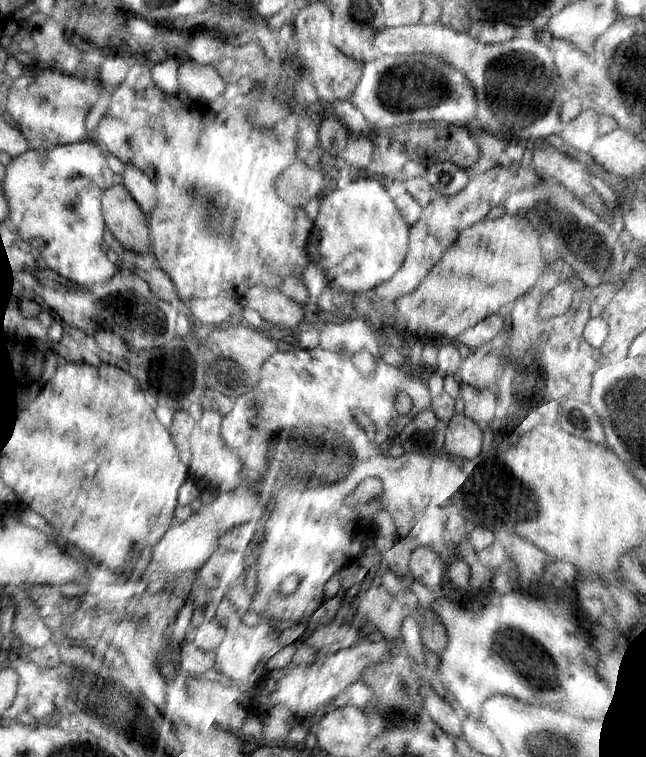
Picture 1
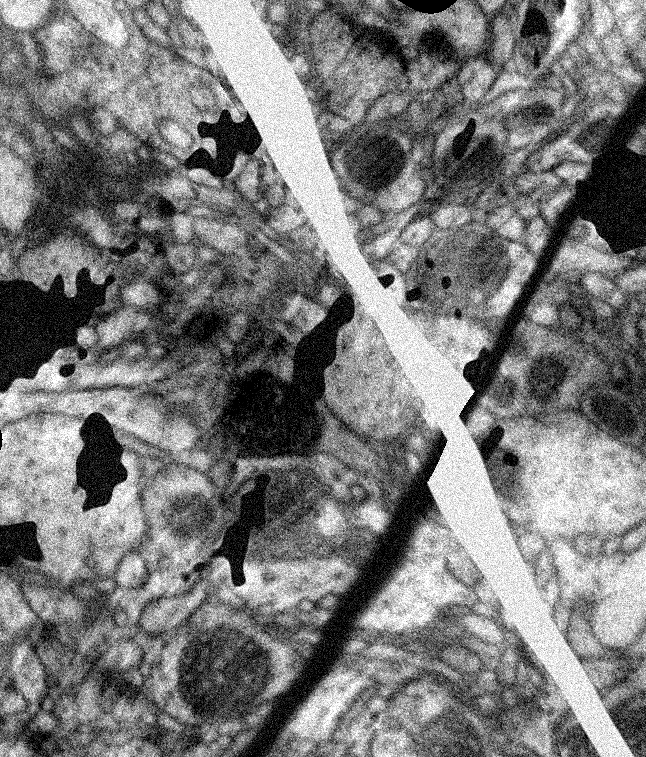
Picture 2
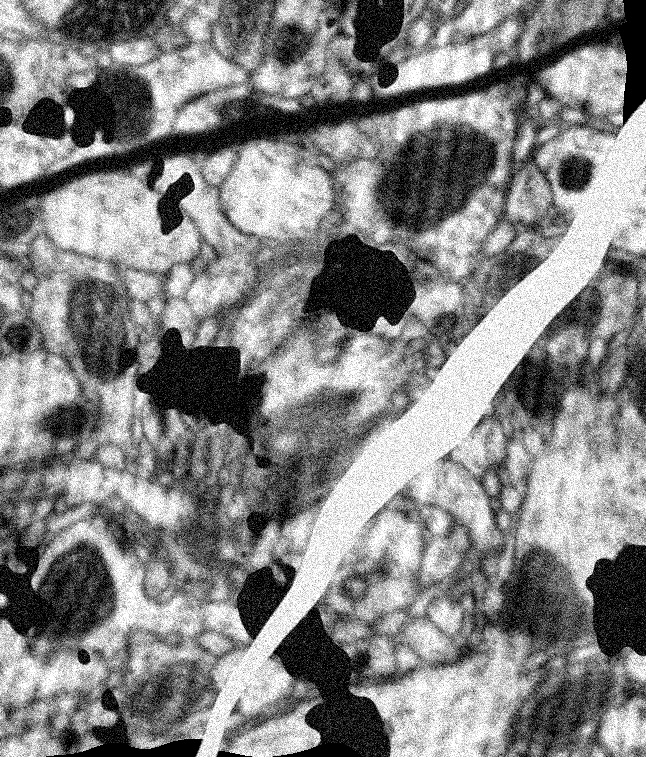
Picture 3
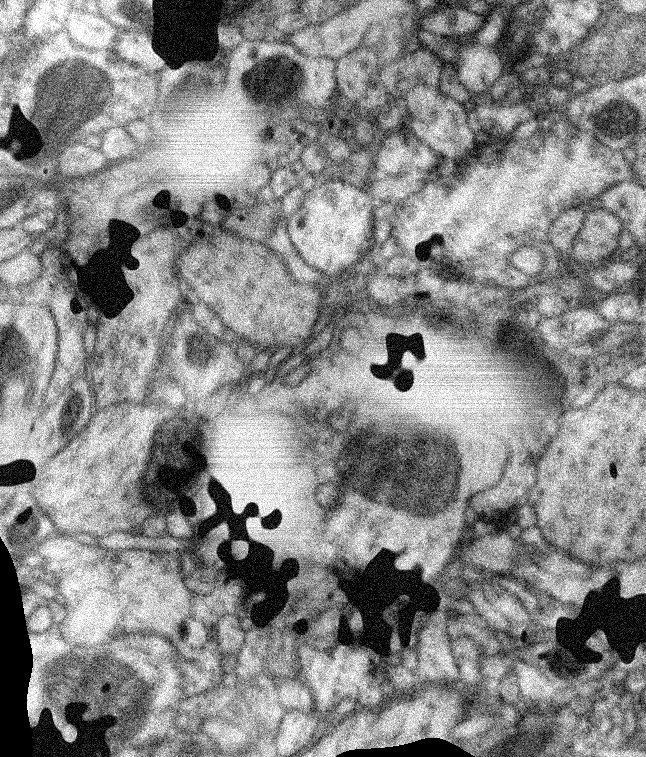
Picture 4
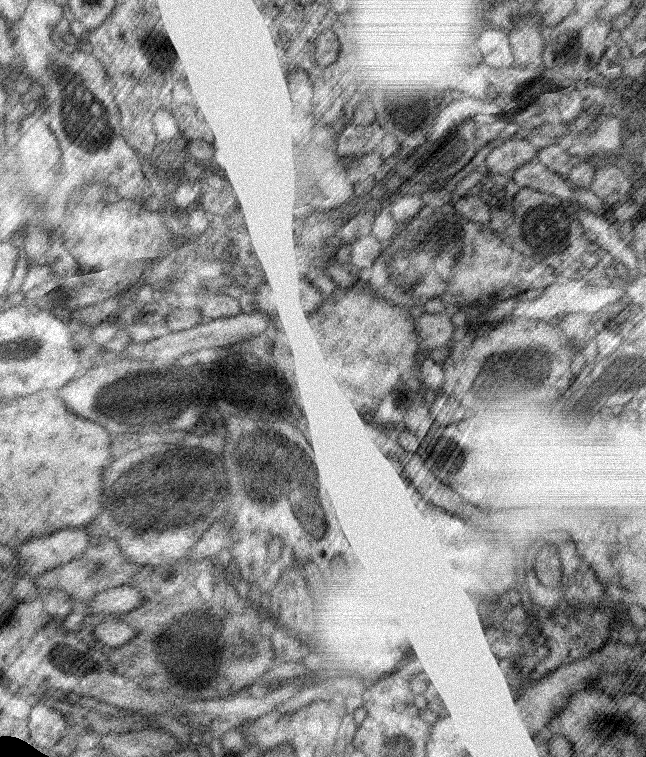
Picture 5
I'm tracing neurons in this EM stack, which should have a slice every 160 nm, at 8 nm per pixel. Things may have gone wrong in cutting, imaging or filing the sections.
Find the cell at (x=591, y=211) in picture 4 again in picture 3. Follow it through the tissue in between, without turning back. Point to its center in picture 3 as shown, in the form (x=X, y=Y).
(x=528, y=197)

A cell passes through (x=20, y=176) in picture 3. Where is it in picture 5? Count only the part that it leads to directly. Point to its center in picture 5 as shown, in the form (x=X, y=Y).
(x=610, y=183)

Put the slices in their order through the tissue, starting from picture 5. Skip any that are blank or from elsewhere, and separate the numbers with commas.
5, 2, 4, 1, 3

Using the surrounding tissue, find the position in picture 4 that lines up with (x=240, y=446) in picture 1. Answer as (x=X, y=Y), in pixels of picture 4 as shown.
(x=474, y=461)

